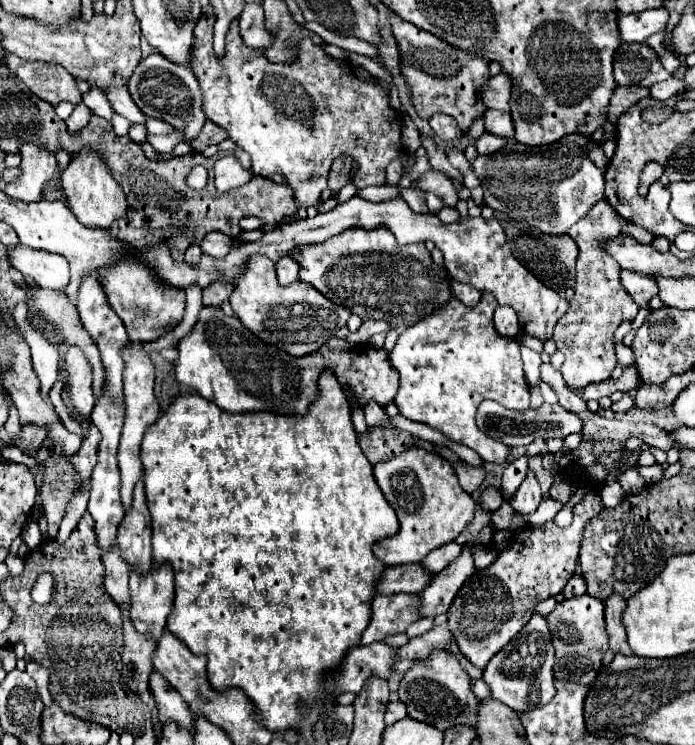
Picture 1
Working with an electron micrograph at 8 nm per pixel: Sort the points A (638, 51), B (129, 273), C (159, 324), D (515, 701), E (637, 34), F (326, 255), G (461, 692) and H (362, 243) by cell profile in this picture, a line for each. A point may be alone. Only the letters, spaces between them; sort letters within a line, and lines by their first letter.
A
B C
D
E
F H
G

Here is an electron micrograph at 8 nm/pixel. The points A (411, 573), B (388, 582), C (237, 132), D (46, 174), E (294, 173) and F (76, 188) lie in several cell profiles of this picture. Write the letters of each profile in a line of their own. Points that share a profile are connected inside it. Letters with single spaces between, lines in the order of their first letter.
A B
C E
D
F

